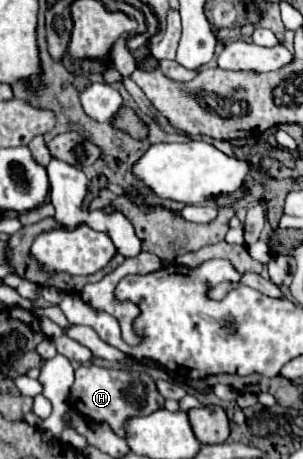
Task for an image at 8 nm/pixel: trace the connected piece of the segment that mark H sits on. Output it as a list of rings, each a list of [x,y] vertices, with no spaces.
[[[81,365],[71,387],[69,405],[91,421],[107,421],[109,427],[123,437],[123,423],[133,415],[149,415],[163,407],[163,397],[155,389],[155,381],[149,373],[139,369],[107,369],[97,365]]]

